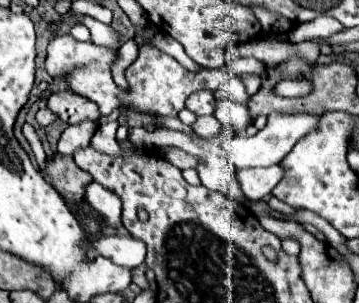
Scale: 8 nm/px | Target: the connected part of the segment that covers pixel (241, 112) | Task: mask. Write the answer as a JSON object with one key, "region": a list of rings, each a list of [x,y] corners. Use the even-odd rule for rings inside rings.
{"region":[[[216,99],[214,117],[224,125],[232,125],[236,131],[244,131],[248,121],[248,111],[242,103],[234,99]]]}

